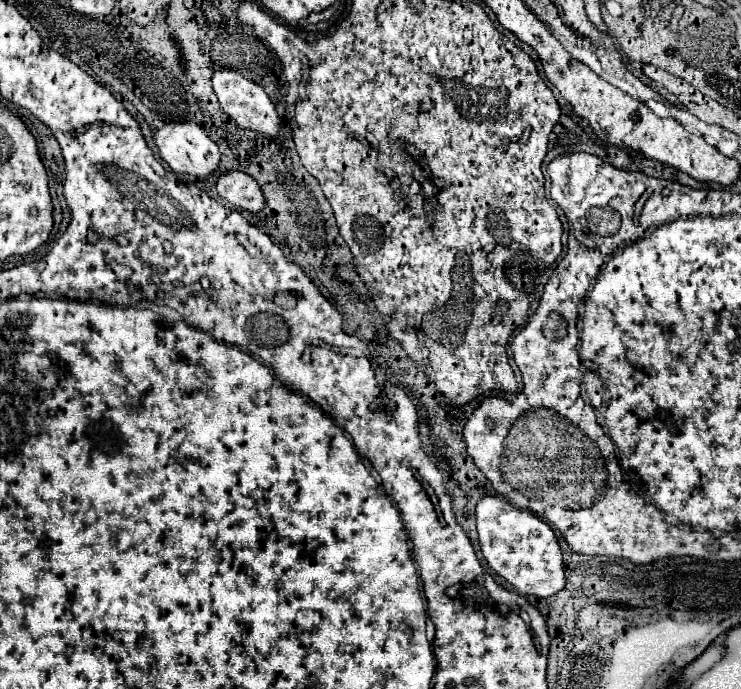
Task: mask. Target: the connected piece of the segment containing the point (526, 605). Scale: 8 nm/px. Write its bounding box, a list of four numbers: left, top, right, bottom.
[516,597,550,658]

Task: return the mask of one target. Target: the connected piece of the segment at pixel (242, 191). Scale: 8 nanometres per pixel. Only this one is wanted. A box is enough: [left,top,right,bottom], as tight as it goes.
[216,170,266,212]

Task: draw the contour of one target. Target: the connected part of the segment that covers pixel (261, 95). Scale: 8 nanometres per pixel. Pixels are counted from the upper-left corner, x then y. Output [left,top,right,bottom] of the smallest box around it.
[212,70,280,138]

